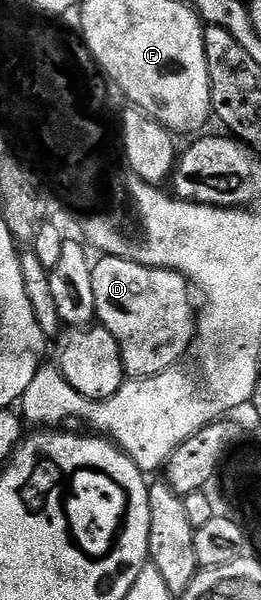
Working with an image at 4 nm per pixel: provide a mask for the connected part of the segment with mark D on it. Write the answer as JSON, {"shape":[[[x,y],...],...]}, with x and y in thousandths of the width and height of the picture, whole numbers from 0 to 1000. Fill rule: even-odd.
{"shape":[[[406,425],[372,433],[352,438],[368,530],[460,572],[479,620],[552,632],[655,618],[720,592],[720,577],[759,558],[759,525],[743,512],[736,518],[720,467],[674,452],[552,445],[513,432]]]}

